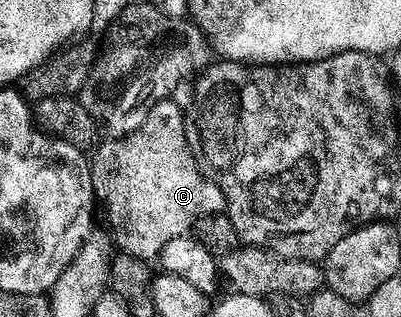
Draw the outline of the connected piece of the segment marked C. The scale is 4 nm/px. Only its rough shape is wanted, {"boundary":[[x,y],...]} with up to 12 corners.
{"boundary":[[158,101],[89,158],[121,252],[149,262],[226,200]]}

